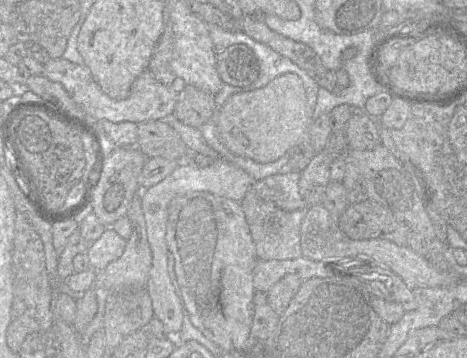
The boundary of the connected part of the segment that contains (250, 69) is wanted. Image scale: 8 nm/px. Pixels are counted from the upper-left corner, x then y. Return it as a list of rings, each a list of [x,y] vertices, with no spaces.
[[[234,44],[216,54],[217,72],[224,84],[245,87],[259,75],[259,64],[252,50],[244,44]]]

